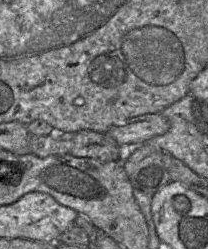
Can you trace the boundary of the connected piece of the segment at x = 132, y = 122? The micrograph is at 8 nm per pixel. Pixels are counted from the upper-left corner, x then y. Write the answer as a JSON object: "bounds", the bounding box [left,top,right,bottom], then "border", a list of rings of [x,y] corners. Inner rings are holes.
{"bounds":[106,113,169,146],"border":[[[153,113],[133,117],[121,125],[112,126],[106,134],[119,146],[144,144],[151,138],[166,133],[169,127],[166,117],[160,113]]]}

